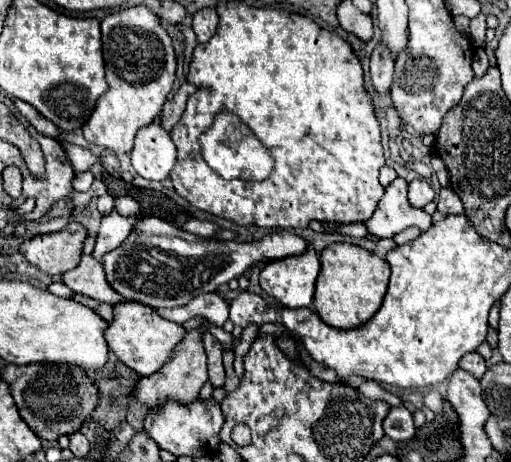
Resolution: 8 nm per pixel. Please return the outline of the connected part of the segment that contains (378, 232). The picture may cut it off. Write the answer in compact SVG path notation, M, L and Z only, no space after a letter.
M396 178L390 186L386 186L386 194L380 198L372 218L364 224L370 234L378 238L392 238L412 226L426 232L432 226L432 217L422 208L412 208L412 204L408 204L408 182L404 178Z

